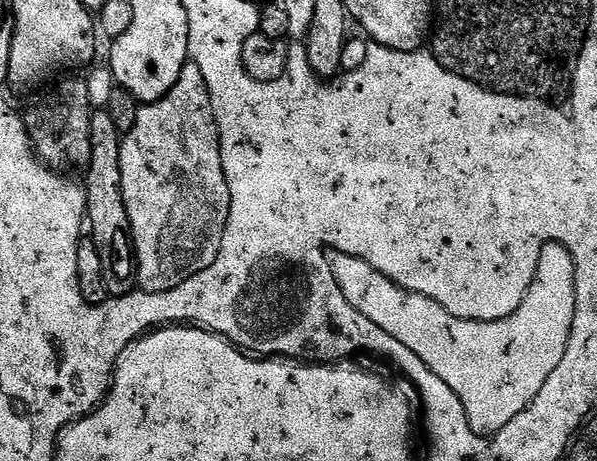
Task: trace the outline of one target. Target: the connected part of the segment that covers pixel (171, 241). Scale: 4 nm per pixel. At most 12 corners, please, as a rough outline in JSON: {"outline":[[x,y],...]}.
{"outline":[[188,63],[122,134],[138,288],[217,259],[231,210]]}

